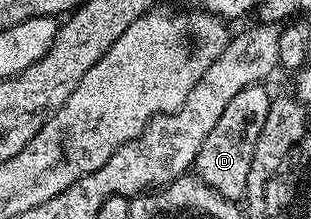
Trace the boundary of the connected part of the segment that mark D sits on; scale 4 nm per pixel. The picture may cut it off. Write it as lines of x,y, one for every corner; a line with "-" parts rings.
262,83
251,84
225,106
221,118
217,118
217,126
209,130
209,138
205,138
193,165
194,175
227,200
242,201
247,191
249,162
253,162
253,149
273,99
272,93
267,93
263,87

